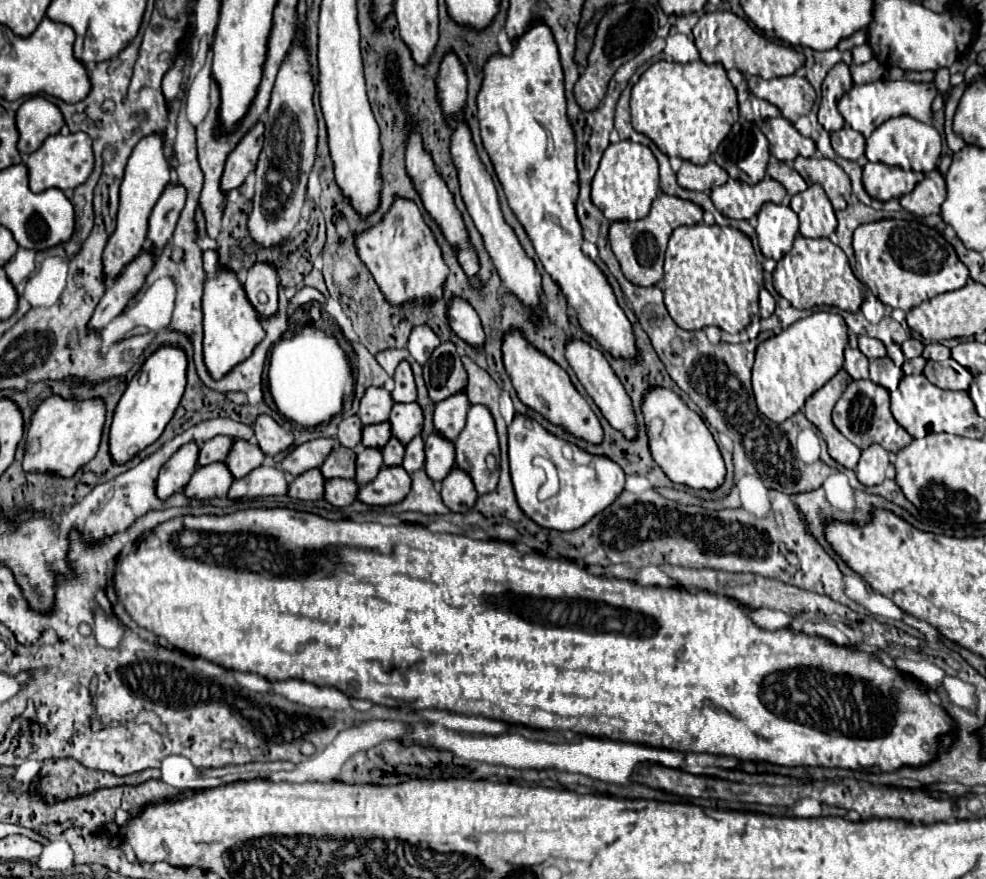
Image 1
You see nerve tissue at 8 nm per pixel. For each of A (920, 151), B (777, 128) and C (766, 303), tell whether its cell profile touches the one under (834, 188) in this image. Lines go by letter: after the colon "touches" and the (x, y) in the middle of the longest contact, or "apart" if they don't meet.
A: apart
B: touches (803, 156)
C: apart

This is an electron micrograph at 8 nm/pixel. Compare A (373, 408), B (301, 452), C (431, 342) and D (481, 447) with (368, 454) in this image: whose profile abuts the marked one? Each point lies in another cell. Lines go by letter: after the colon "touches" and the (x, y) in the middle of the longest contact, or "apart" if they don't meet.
A: apart
B: apart
C: apart
D: apart

